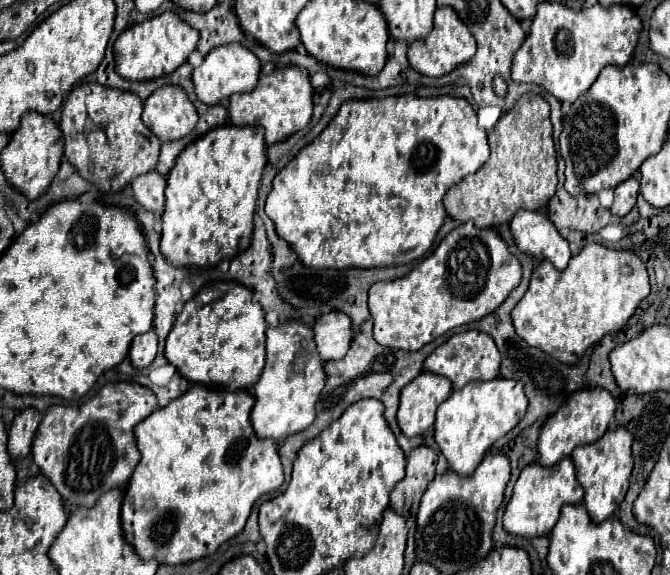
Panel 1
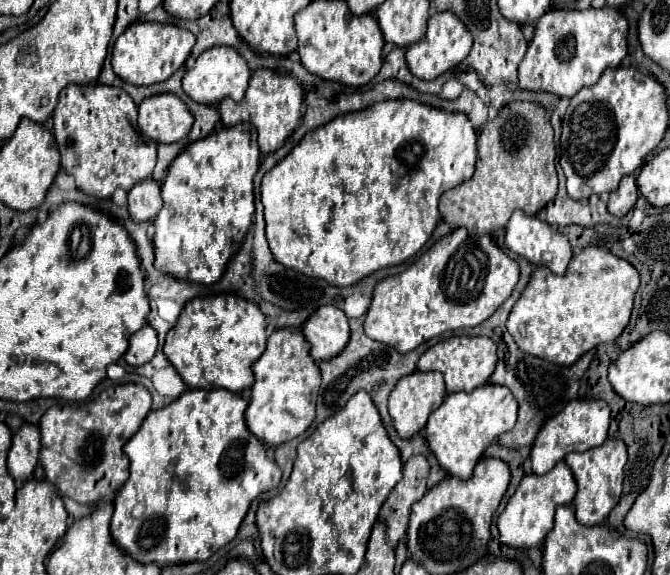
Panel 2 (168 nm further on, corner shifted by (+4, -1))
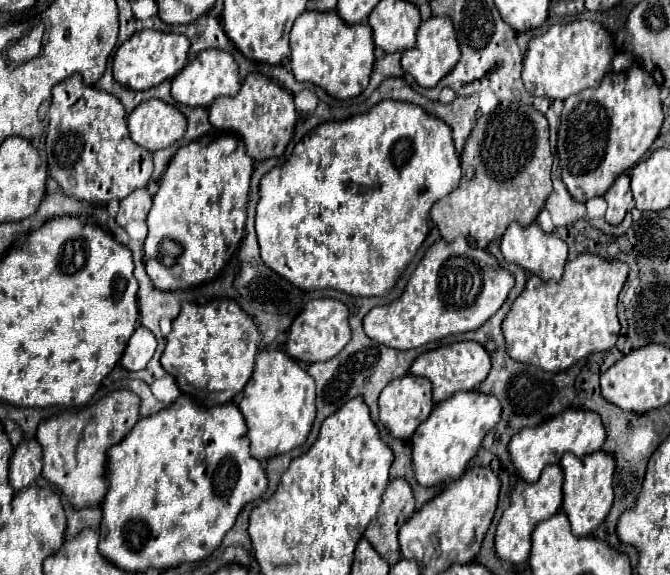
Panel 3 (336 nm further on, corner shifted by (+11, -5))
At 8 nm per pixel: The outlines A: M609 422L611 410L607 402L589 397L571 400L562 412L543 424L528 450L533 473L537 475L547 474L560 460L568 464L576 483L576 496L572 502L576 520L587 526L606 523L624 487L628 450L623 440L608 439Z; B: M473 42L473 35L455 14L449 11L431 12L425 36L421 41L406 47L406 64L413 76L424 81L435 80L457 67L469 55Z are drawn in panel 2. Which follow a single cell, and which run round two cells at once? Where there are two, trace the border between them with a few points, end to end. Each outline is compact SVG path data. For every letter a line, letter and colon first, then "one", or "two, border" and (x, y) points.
A: two, border (607, 439), (585, 451), (571, 451), (564, 459)
B: one

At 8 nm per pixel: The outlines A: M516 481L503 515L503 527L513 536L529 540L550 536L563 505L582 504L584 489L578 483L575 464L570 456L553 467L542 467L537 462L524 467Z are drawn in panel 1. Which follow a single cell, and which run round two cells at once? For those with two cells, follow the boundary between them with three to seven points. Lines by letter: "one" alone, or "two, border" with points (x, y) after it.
A: one

